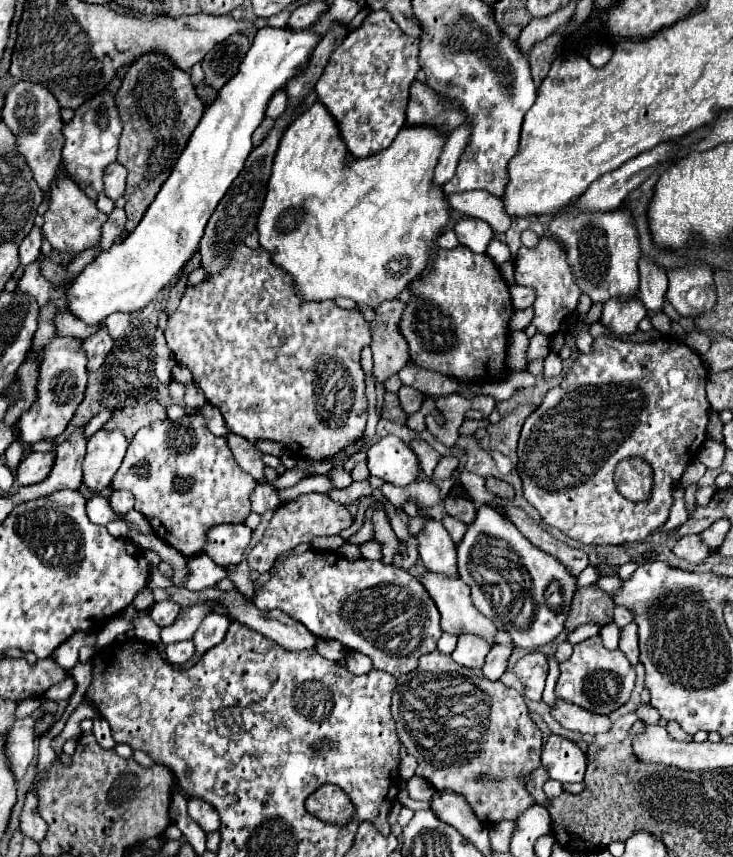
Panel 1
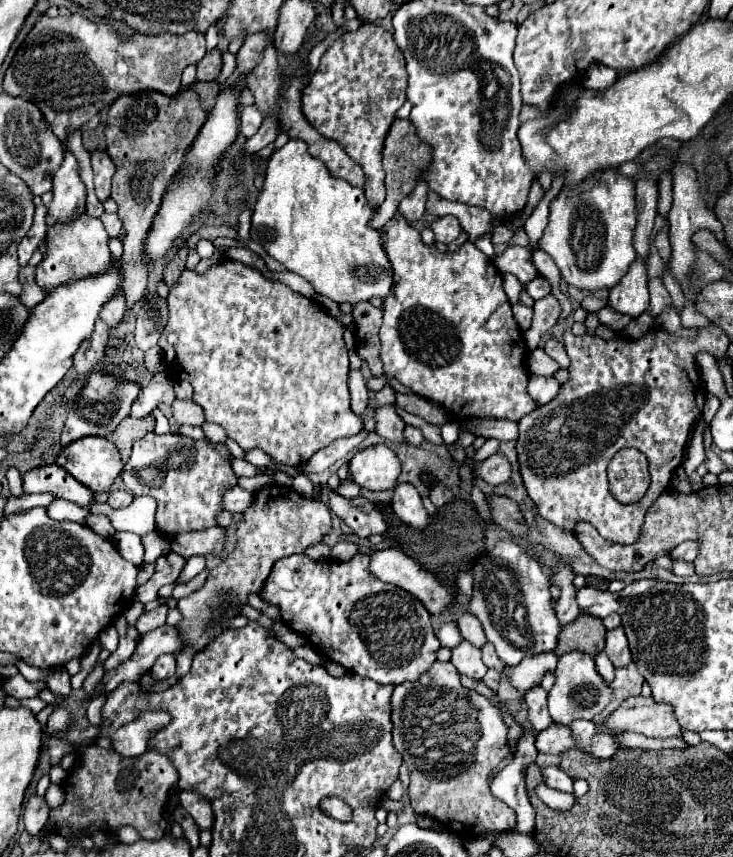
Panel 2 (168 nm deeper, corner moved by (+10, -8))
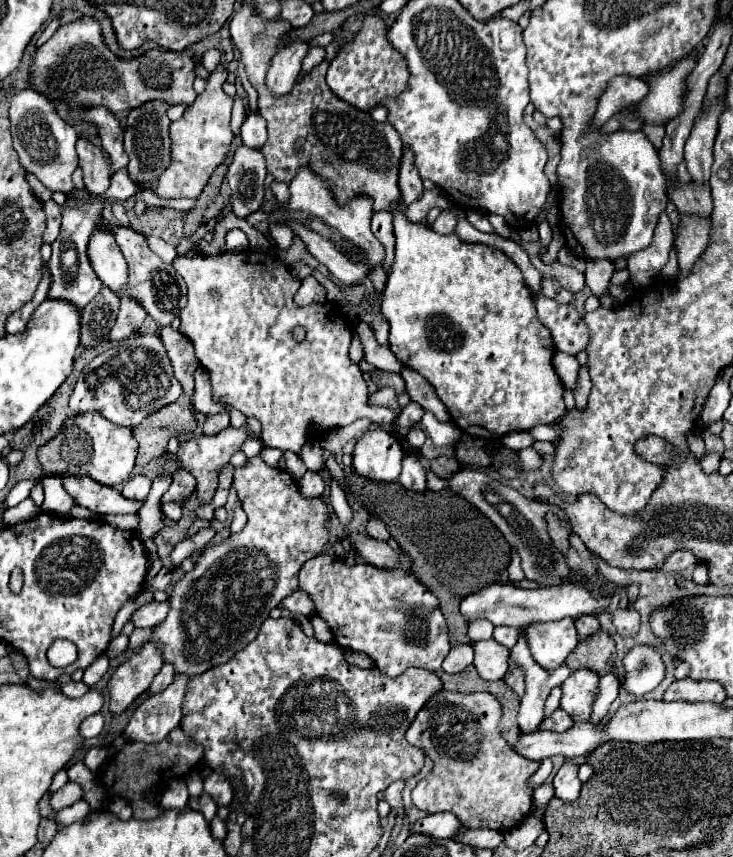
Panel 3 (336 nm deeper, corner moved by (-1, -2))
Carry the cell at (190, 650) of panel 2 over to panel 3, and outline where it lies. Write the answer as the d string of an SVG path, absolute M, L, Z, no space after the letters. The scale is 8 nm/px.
M176 676L176 680L164 692L146 698L146 702L134 710L134 716L130 718L124 736L130 742L160 742L160 740L164 740L170 734L170 730L174 730L182 720L182 700L184 700L186 684L188 684L188 680L184 676Z

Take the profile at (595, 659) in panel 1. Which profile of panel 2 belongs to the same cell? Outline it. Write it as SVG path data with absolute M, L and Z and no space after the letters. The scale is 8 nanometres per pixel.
M571 650L569 654L559 656L555 676L557 682L549 692L549 714L557 724L569 724L571 720L579 720L579 718L593 720L611 702L613 688L607 682L603 682L591 654L583 654L581 650Z

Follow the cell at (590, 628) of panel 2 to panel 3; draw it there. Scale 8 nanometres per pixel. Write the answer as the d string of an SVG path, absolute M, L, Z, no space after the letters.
M598 630L596 634L592 634L590 638L582 640L576 646L572 656L566 658L566 666L570 670L588 668L598 676L604 676L614 670L614 656L616 656L614 640L610 638L608 632Z

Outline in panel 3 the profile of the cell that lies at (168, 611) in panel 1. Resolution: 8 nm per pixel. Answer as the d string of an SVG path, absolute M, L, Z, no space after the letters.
M150 602L150 604L140 606L130 616L130 620L132 620L132 624L136 628L154 628L154 626L158 626L166 618L168 610L170 610L168 602Z

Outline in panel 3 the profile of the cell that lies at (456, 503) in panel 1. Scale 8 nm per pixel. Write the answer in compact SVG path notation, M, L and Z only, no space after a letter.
M438 456L434 460L430 460L430 468L442 478L448 480L448 476L452 476L456 472L456 468L460 468L458 460L454 456Z

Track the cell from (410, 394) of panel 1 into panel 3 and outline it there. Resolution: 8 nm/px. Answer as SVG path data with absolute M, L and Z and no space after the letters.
M406 368L402 370L402 378L406 380L406 392L410 394L410 398L414 402L418 402L422 408L434 412L434 416L440 420L440 422L448 422L450 416L448 416L448 410L446 406L440 402L440 398L436 396L434 388L412 368Z

